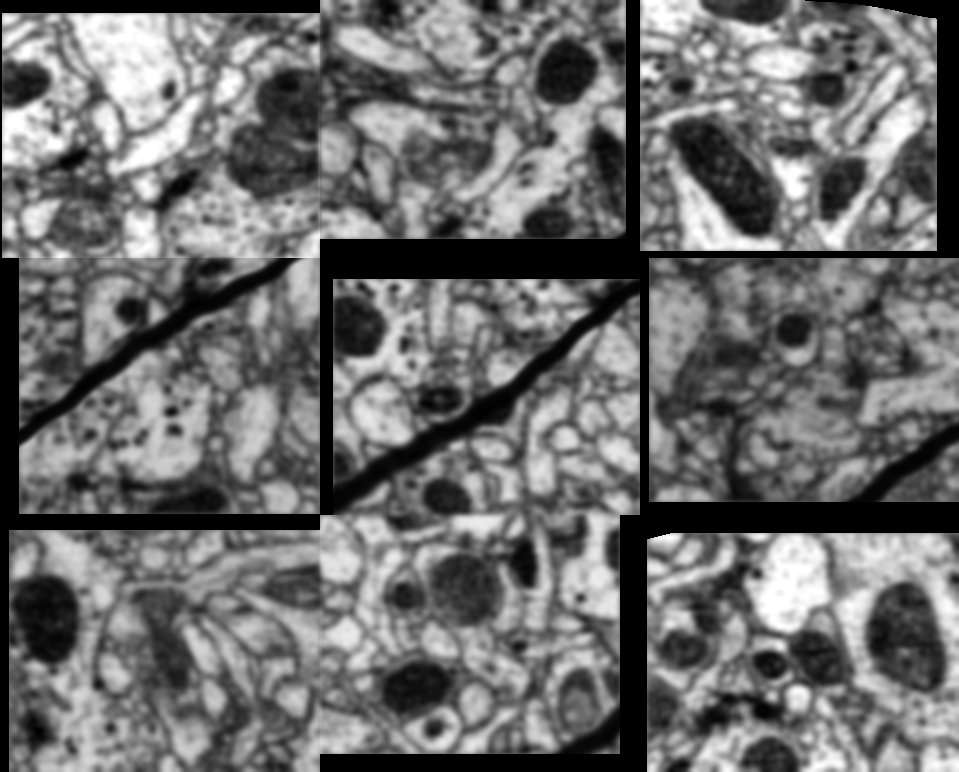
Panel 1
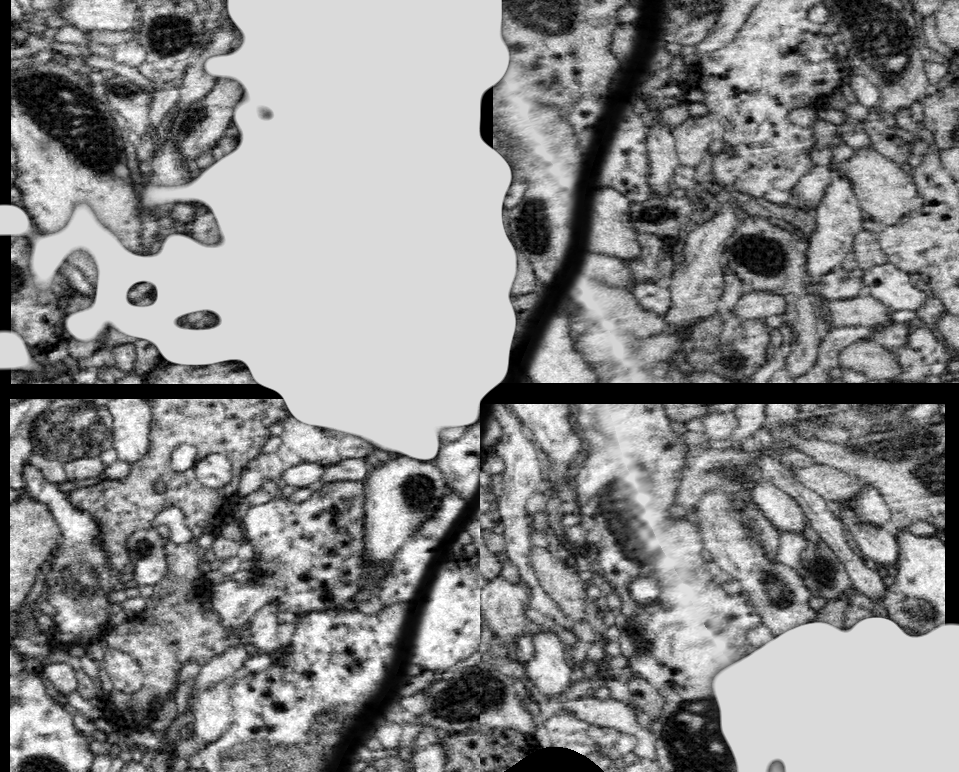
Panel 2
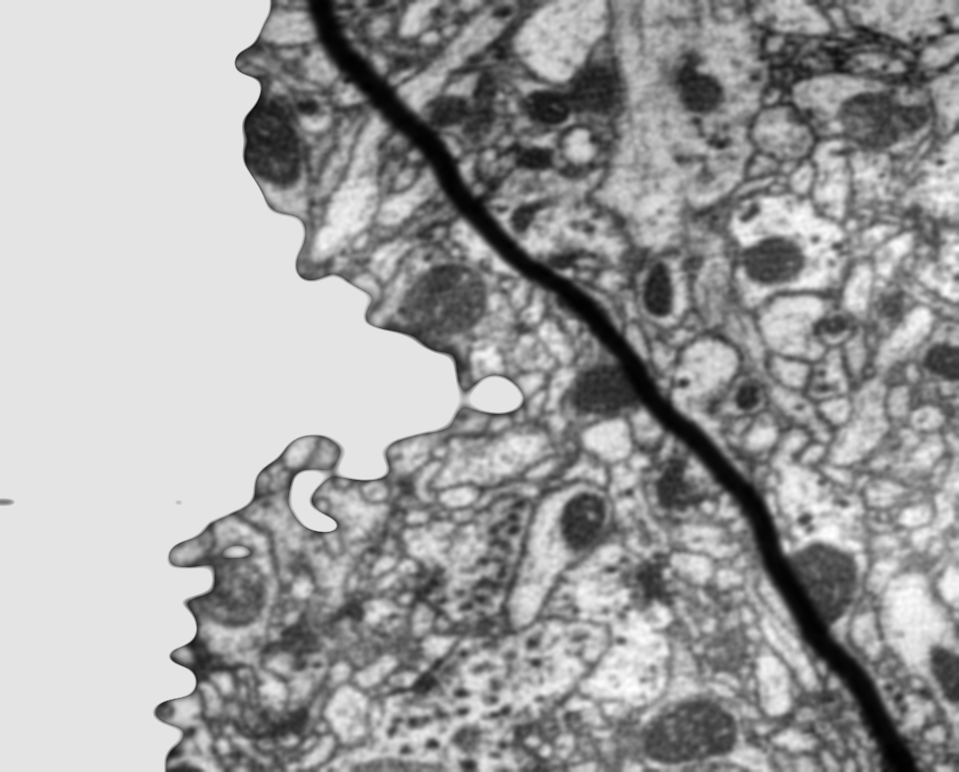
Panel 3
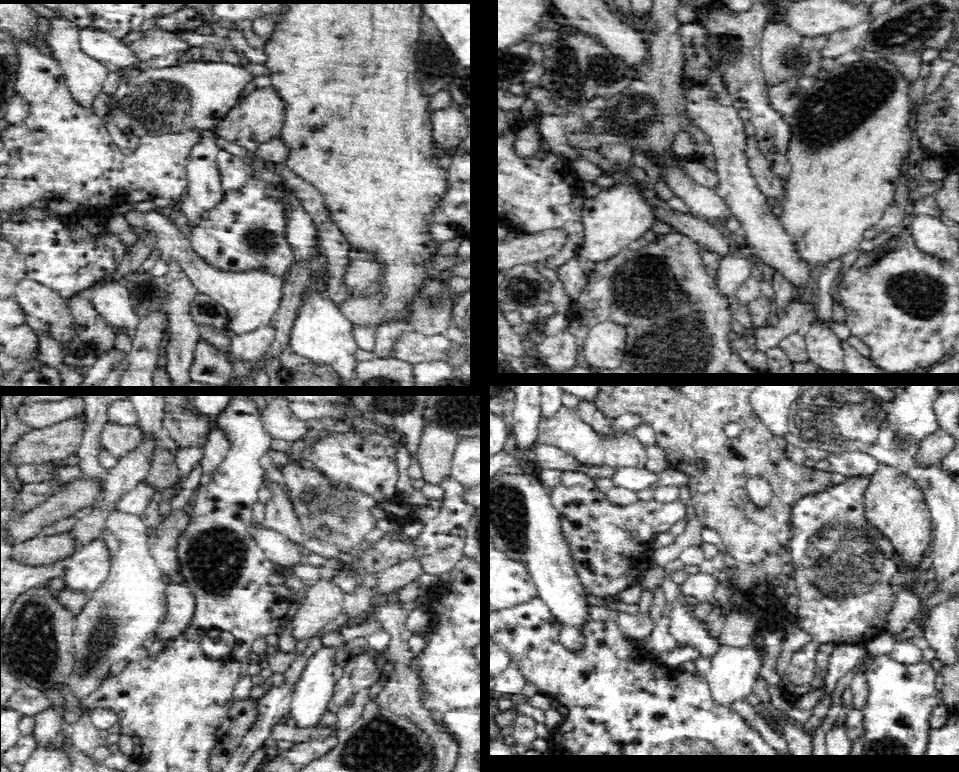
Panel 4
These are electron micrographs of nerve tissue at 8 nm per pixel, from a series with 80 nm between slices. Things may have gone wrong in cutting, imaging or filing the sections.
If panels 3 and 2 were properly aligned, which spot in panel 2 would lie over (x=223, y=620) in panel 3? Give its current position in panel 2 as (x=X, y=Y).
(x=72, y=607)

